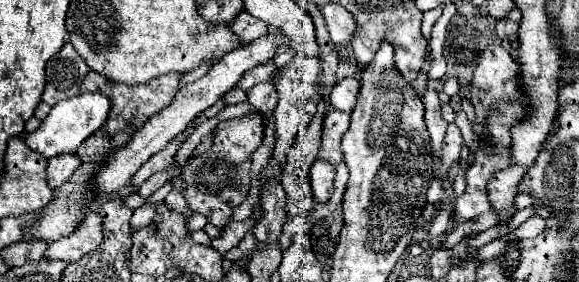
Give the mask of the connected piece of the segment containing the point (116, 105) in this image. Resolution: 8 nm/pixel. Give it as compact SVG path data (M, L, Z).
M90 71L84 81L82 81L82 87L80 87L80 93L102 93L110 99L110 115L104 123L104 131L108 135L116 135L116 133L122 133L122 131L136 131L140 129L142 123L146 123L146 119L152 115L152 113L158 113L162 107L166 107L176 91L178 91L178 81L180 81L180 75L176 73L168 73L168 75L162 75L158 79L152 79L144 85L136 85L136 87L128 87L128 85L112 85L110 81L102 79L96 71Z

